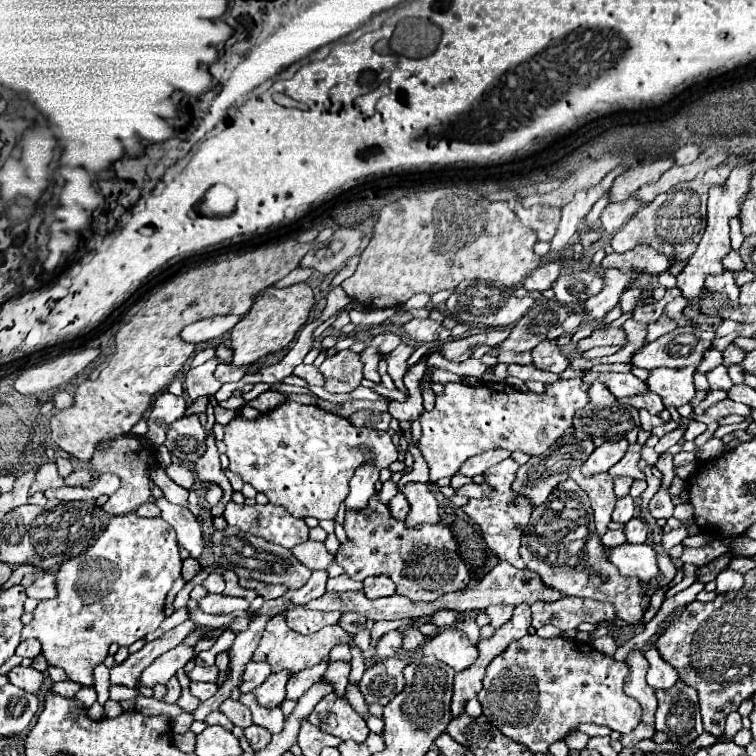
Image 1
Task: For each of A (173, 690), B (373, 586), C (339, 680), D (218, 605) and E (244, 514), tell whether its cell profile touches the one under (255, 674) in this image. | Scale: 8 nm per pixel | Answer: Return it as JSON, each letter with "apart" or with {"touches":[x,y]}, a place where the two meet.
{"A":"apart","B":"apart","C":"apart","D":"apart","E":"apart"}

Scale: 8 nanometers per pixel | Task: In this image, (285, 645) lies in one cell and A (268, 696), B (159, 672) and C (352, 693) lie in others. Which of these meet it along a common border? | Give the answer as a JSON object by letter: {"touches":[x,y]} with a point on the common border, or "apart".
{"A":{"touches":[283,669]},"B":"apart","C":"apart"}

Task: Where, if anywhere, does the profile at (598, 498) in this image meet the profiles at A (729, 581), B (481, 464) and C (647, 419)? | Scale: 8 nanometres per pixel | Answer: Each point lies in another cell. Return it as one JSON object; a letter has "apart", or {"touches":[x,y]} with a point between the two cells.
{"A":"apart","B":"apart","C":"apart"}

